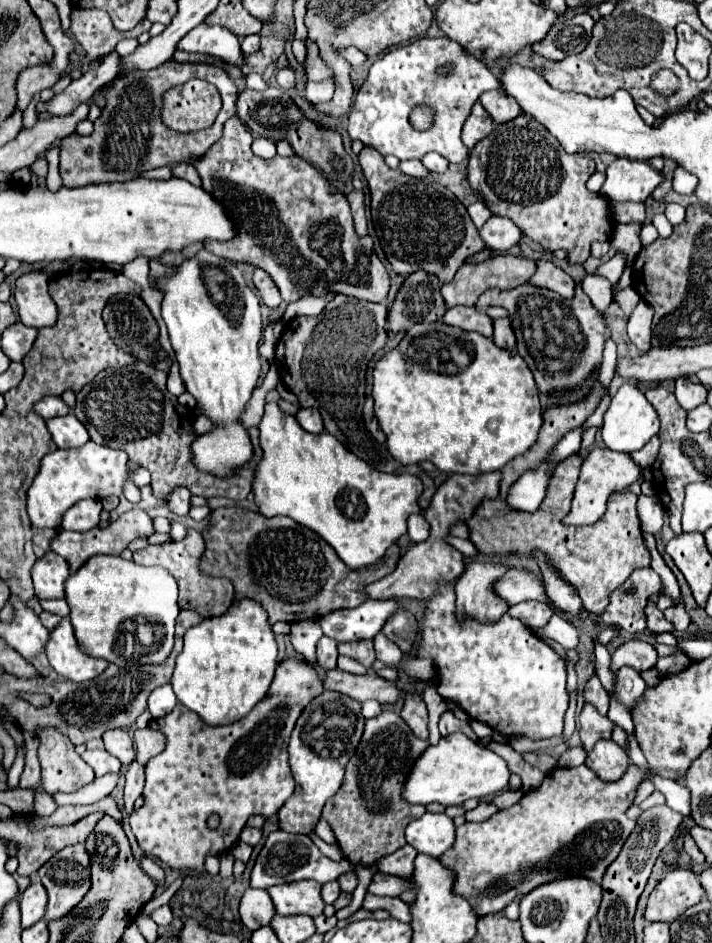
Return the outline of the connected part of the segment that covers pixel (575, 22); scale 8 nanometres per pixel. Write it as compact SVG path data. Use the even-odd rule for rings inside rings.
M575 14L573 18L561 18L561 22L557 22L549 30L549 34L533 46L533 52L553 62L579 54L587 48L591 40L593 24L595 22L589 14Z

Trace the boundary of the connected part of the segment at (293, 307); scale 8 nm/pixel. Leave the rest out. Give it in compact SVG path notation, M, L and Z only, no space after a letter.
M327 292L327 296L303 296L299 298L297 302L291 302L283 314L285 320L291 320L295 316L301 316L301 314L307 314L307 316L317 316L325 306L327 302L331 302L335 298L333 292Z

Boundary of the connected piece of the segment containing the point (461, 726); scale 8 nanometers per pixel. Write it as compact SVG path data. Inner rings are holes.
M445 712L445 714L441 716L441 720L439 720L439 732L441 732L441 736L453 734L453 732L463 732L463 734L469 736L471 740L477 740L477 736L475 736L475 732L471 730L471 726L469 726L467 722L459 720L453 712Z

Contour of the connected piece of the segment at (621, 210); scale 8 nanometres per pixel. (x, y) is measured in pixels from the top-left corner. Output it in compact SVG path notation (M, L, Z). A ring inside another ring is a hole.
M613 202L611 204L611 210L613 210L613 216L617 222L635 222L635 224L643 224L645 222L645 212L641 210L641 204L633 204L633 202Z

